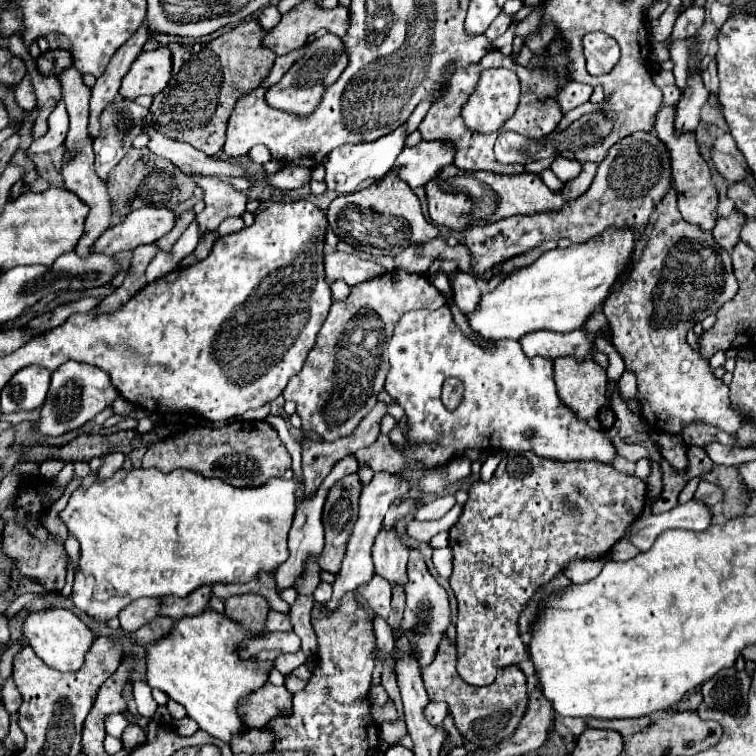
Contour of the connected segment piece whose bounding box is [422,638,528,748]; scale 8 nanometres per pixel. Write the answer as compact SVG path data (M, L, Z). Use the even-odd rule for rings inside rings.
M448 638L442 640L434 662L422 668L422 680L430 700L442 700L448 704L448 710L454 716L460 734L472 744L480 744L486 748L492 748L494 744L498 744L498 740L504 740L506 736L512 736L528 706L526 676L518 666L500 668L498 678L490 686L470 686L458 676L456 648L448 642Z

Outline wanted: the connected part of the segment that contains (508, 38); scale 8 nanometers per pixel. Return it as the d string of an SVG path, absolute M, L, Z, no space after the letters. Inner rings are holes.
M510 26L510 28L506 30L506 34L504 34L504 36L500 36L498 40L494 40L494 42L492 42L492 46L494 46L496 50L500 50L504 56L510 56L510 52L512 52L512 38L514 38L514 28L516 28L516 26Z

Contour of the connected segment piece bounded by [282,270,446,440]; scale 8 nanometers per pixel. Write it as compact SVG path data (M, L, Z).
M402 270L386 272L380 278L368 280L366 284L358 284L350 292L350 300L346 304L332 302L330 314L322 324L316 346L310 350L304 368L290 378L290 384L284 388L284 398L294 400L298 404L298 416L302 418L302 428L316 432L322 440L336 440L354 432L358 422L374 408L378 402L378 392L384 388L386 380L386 340L390 340L390 332L394 332L394 324L410 310L420 308L440 308L446 304L444 294L426 280L424 274L410 274Z

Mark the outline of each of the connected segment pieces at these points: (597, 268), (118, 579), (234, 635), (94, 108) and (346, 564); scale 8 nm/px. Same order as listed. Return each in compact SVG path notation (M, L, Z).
M626 230L606 232L606 236L572 244L566 250L554 248L534 264L510 272L492 292L482 294L478 306L464 316L472 332L490 340L520 340L526 332L536 330L572 332L604 304L614 282L628 270L634 250L634 234Z
M156 468L150 470L116 470L114 476L104 478L104 480L96 480L92 486L88 488L78 488L70 494L70 500L66 504L66 508L60 512L62 522L66 524L68 532L72 536L76 536L76 540L80 542L80 558L78 558L78 568L76 568L76 582L74 582L74 592L72 592L72 602L80 612L86 612L92 620L96 622L106 622L110 618L116 618L118 612L128 606L130 602L142 598L142 596L154 596L154 598L162 598L162 596L188 596L190 592L194 592L200 586L210 586L216 582L248 582L254 580L256 574L260 570L272 572L276 570L282 562L286 562L288 558L288 546L286 546L286 536L294 518L294 490L296 490L298 482L294 478L286 480L286 478L274 478L268 480L262 488L234 488L218 478L204 478L198 472L190 472L190 470L174 470L170 474L164 474Z
M206 608L198 616L184 616L174 622L166 636L152 642L146 650L146 684L182 704L204 732L230 742L232 734L246 730L236 714L238 700L266 684L268 670L272 668L272 662L252 664L238 660L236 648L244 638L246 634L240 624L236 626L212 608Z
M142 26L124 46L120 46L116 50L116 54L112 56L108 68L104 70L104 74L96 80L96 84L90 88L92 98L90 98L90 120L88 120L88 136L94 140L100 134L100 114L102 110L114 100L114 96L120 90L120 82L126 76L128 68L132 66L132 62L138 58L138 54L142 52L142 46L148 42L150 32L146 26Z
M376 472L374 478L372 478L372 482L362 488L360 514L358 514L358 520L356 520L354 530L350 534L350 540L346 544L346 556L344 556L342 568L336 574L336 580L332 584L332 588L334 588L332 598L324 604L326 614L332 614L334 610L338 610L338 604L340 604L340 600L342 600L342 596L346 592L354 592L358 586L366 584L374 576L374 564L372 564L372 544L374 544L374 538L380 532L380 528L382 528L382 520L384 520L384 514L386 514L388 506L396 498L402 498L406 492L408 492L408 482L400 480L398 476L388 474L388 472Z

